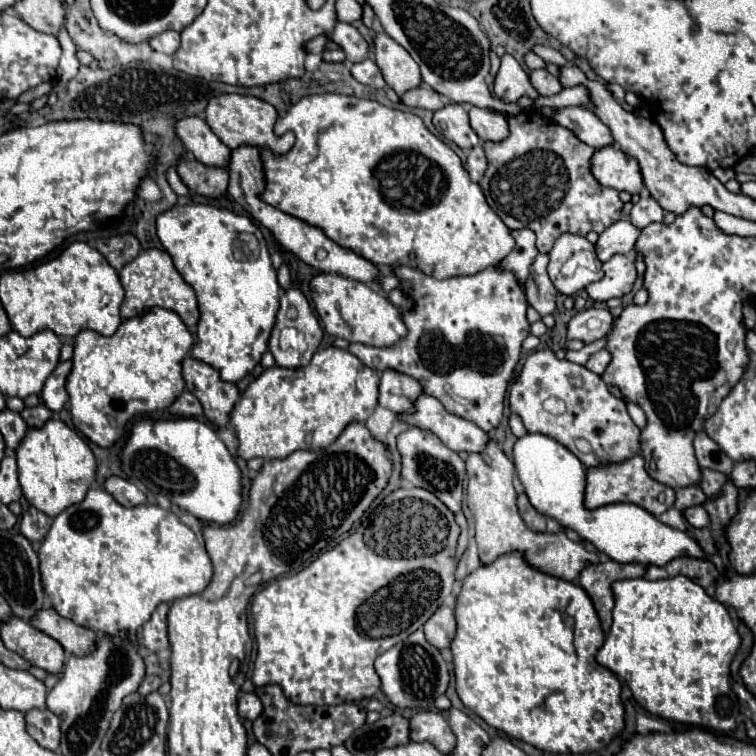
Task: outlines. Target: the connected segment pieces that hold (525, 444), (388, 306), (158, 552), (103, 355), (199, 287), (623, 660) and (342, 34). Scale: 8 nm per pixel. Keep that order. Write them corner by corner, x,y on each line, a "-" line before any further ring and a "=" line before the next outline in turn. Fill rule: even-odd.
527,433
515,441
513,449
513,463
519,475
519,481
531,501
531,505
547,517
555,517
555,521
565,527
577,531
585,541
589,541
599,553
609,555
617,563
641,563
641,565
667,565
671,559
679,555
691,555
691,557
705,557
701,547
683,531
663,525
655,515
649,511
643,511
643,507
635,507
633,503
613,503
597,509
587,509
583,505
583,491
585,491
585,469
583,463
561,443
555,439
541,435
541,433
=
319,273
311,279
309,293
315,303
317,315
321,317
327,333
331,333
333,337
343,337
349,343
363,343
371,347
393,347
407,335
401,311
383,293
365,283
335,273
=
89,489
87,497
81,503
75,503
75,505
67,507
63,513
59,513
53,519
53,525
51,525
47,537
41,543
39,561
41,561
43,589
47,591
47,597
49,597
51,605
55,607
55,611
59,615
75,621
77,625
83,625
83,627
89,627
89,629
97,629
97,631
107,633
107,635
117,635
117,637
123,637
127,631
129,633
137,633
143,627
143,623
147,623
147,619
151,617
151,613
155,611
155,607
159,603
173,603
173,599
201,593
209,585
211,575
213,575
211,559
209,559
205,547
197,541
197,535
185,523
181,523
181,519
173,511
161,509
159,505
147,505
147,503
145,505
135,505
135,507
123,507
105,489
=
161,307
125,319
111,337
81,331
75,337
73,369
67,379
75,429
107,449
125,435
125,427
135,415
167,409
185,391
181,361
191,345
193,337
179,315
=
191,203
191,205
175,205
173,209
161,213
157,217
157,235
159,235
159,241
163,243
163,247
167,249
167,253
171,255
177,271
181,273
181,277
195,289
195,295
197,295
197,301
199,301
199,311
201,311
201,319
199,319
199,325
197,325
197,341
191,349
191,357
193,359
199,359
203,363
207,363
209,367
215,367
219,371
219,377
227,383
237,383
241,381
247,373
253,371
253,367
261,361
261,355
267,351
267,343
269,343
269,335
271,335
271,329
275,325
275,315
277,315
277,309
279,309
279,283
277,283
277,271
273,269
271,265
271,259
269,259
269,251
267,251
267,243
261,235
261,231
251,223
249,217
239,217
227,209
217,209
217,207
211,207
211,205
199,205
199,203
-
239,233
251,233
255,235
255,239
237,239
=
677,575
677,577
669,577
669,579
657,579
657,581
649,581
649,579
623,579
623,581
615,581
611,585
613,589
613,597
615,597
615,609
613,609
613,625
611,625
611,631
605,639
605,645
599,649
597,653
597,663
607,667
609,671
613,671
615,675
619,675
621,679
627,681
629,689
633,691
633,697
635,701
645,709
649,711
651,715
657,715
661,719
667,719
667,721
677,721
677,723
685,723
685,725
695,725
695,727
701,727
701,729
709,729
709,731
731,731
737,727
735,723
735,717
739,715
739,699
737,695
731,691
731,685
729,685
729,665
741,645
741,637
735,629
735,623
727,611
727,607
723,603
719,603
717,599
709,597
705,593
703,587
699,587
695,581
687,579
685,575
=
337,23
337,27
329,35
329,39
335,41
345,51
345,55
347,55
347,59
351,63
359,63
359,61
369,57
369,45
367,45
367,41
349,23

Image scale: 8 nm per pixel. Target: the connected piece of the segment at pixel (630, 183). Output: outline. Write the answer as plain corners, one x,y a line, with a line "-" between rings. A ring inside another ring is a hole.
613,145
595,151
591,159
591,171
601,185
615,191
627,191
635,195
645,187
639,163

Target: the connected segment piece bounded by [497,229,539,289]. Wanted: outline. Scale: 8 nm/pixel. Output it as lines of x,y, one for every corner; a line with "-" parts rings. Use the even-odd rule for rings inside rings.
517,229
511,231
511,235
515,239
515,249
497,263
497,269
511,271
521,289
525,289
525,281
529,279
529,267
539,253
535,247
535,233
531,229

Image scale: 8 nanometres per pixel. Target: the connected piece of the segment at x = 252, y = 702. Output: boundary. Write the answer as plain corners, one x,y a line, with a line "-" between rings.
243,693
241,699
239,699
239,715
243,719
249,719
249,721
255,721
259,715
261,715
263,707
261,707
261,701
255,693

